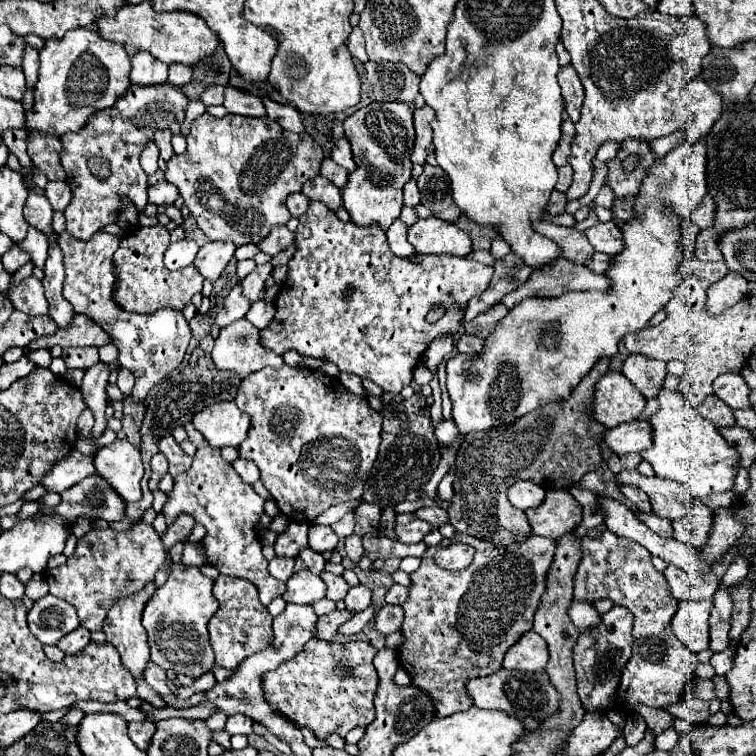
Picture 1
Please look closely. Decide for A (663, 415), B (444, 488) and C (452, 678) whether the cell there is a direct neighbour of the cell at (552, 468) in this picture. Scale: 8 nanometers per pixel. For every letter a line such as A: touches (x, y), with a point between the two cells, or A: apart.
A: apart
B: touches (452, 486)
C: touches (502, 546)

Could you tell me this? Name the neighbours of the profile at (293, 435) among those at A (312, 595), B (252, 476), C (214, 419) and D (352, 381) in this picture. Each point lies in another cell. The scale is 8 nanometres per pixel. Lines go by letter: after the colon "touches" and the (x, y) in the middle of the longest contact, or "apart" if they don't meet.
A: apart
B: touches (253, 462)
C: touches (250, 421)
D: touches (349, 389)

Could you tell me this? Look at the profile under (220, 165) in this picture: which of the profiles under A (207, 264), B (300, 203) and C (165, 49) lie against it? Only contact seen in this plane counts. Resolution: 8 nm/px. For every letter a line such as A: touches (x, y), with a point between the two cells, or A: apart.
A: touches (225, 240)
B: touches (285, 202)
C: apart

